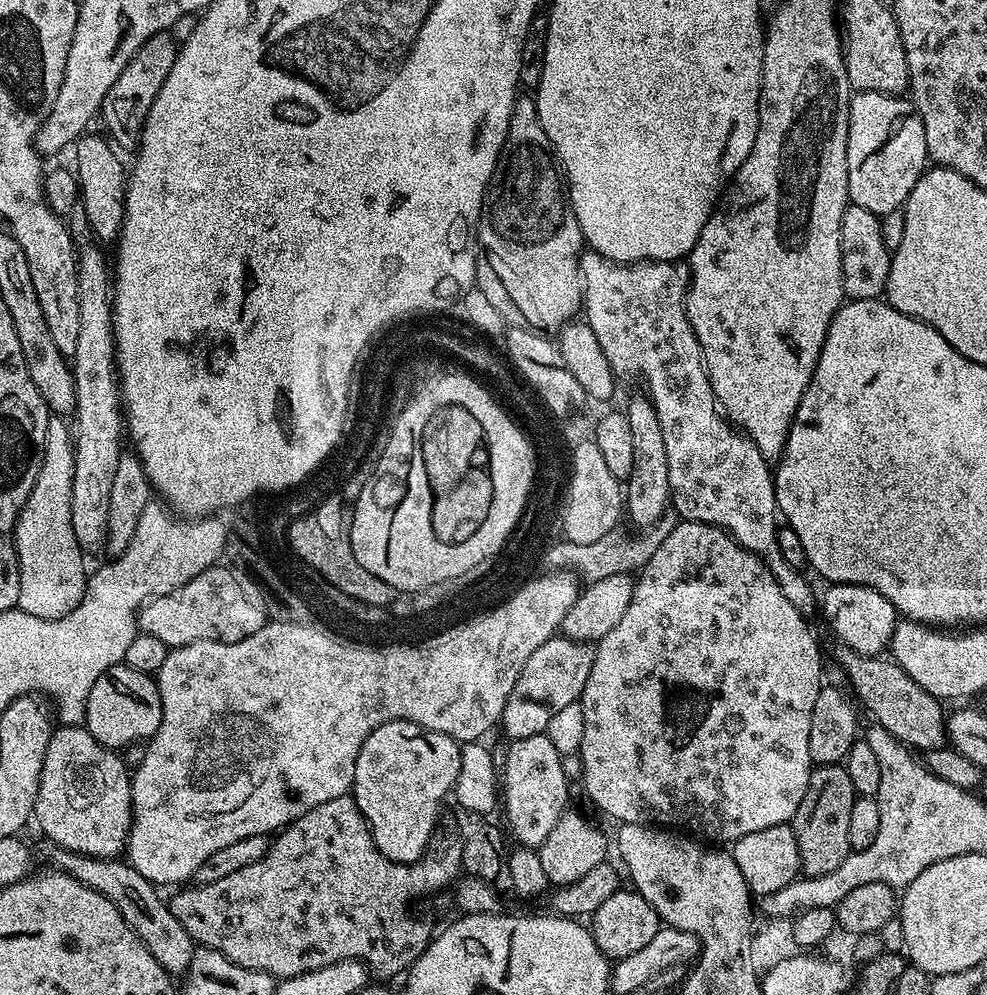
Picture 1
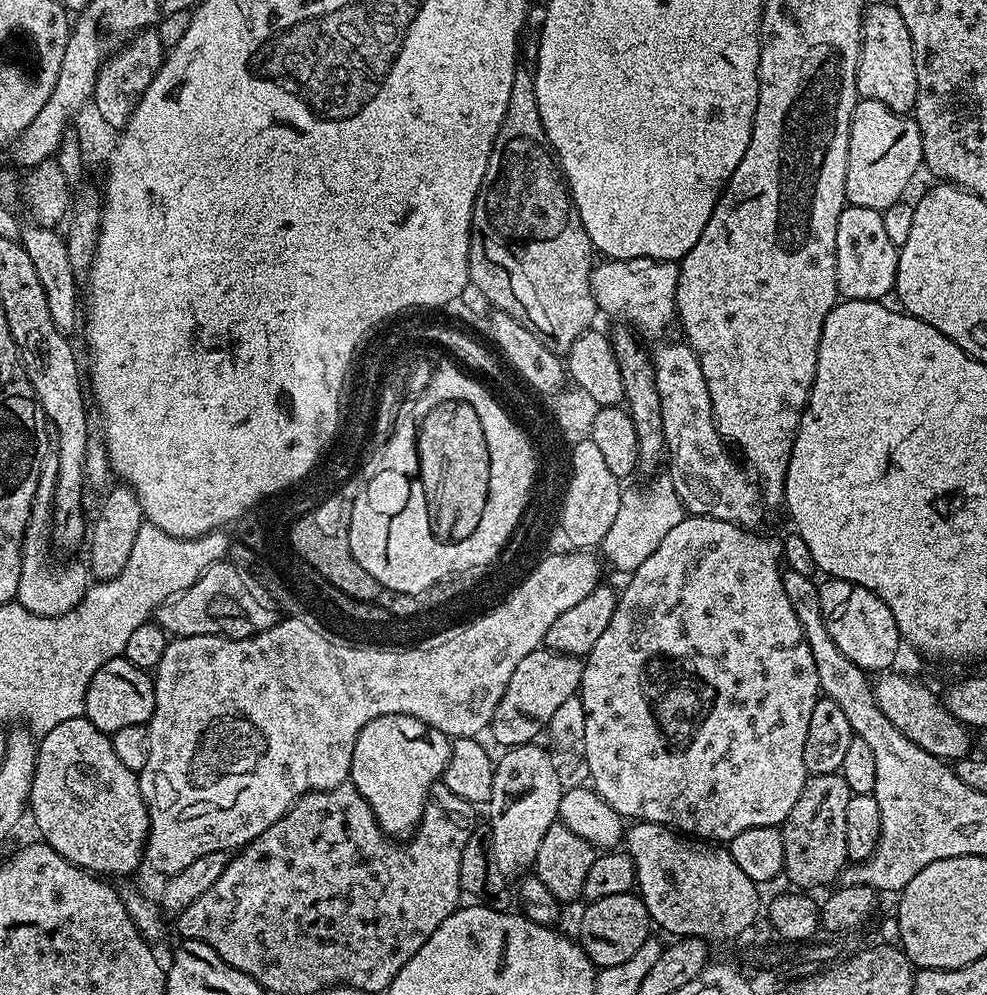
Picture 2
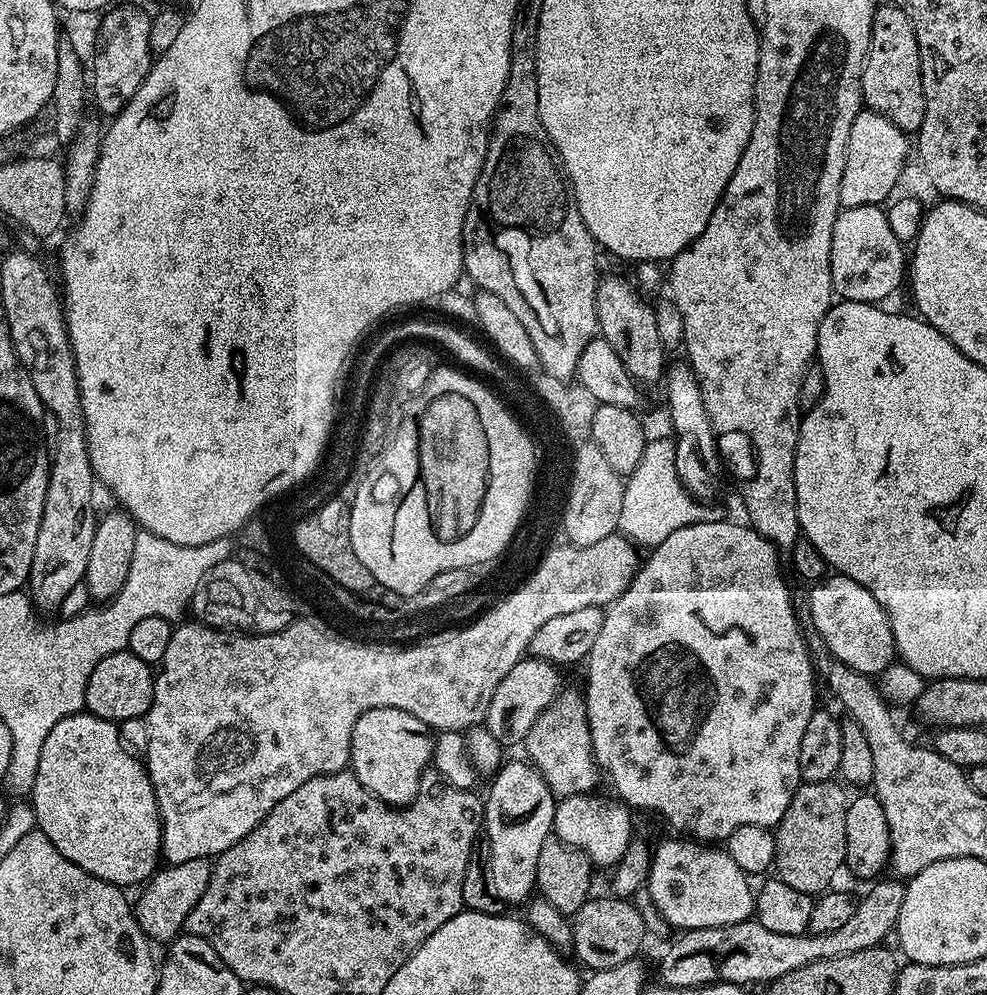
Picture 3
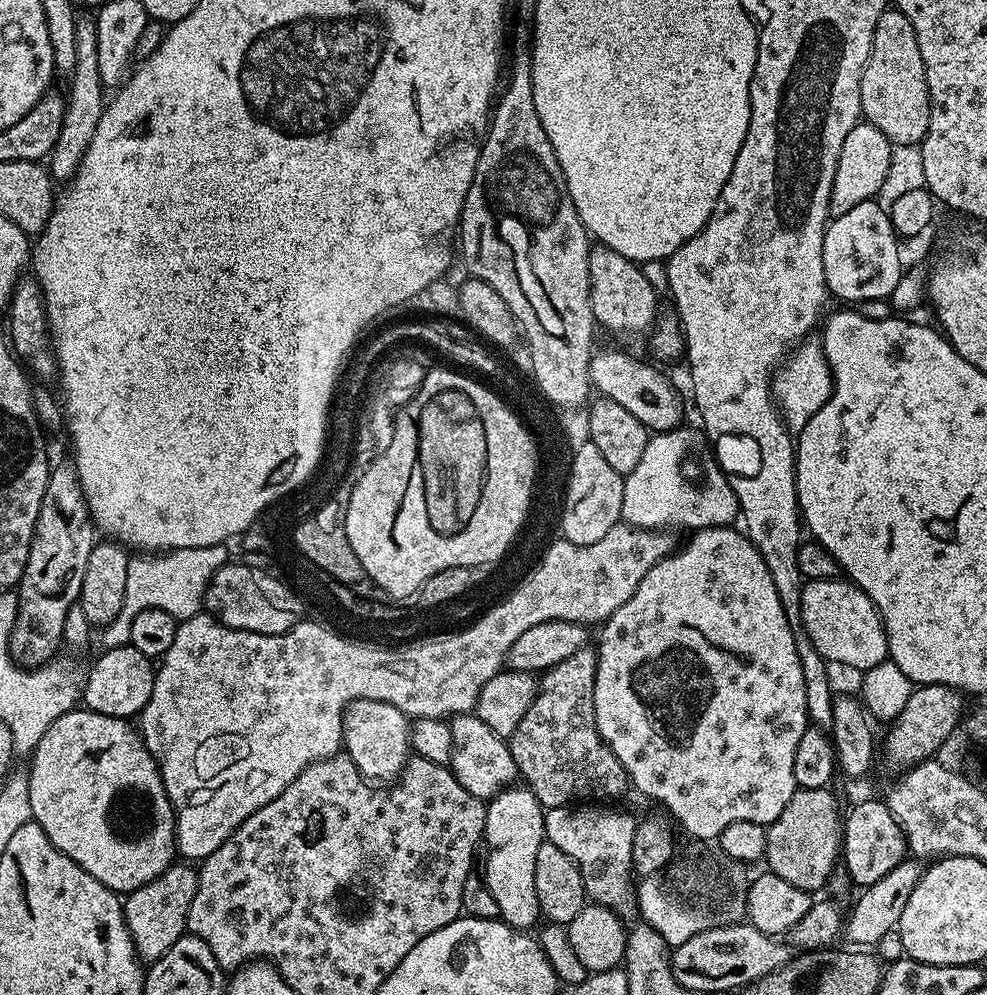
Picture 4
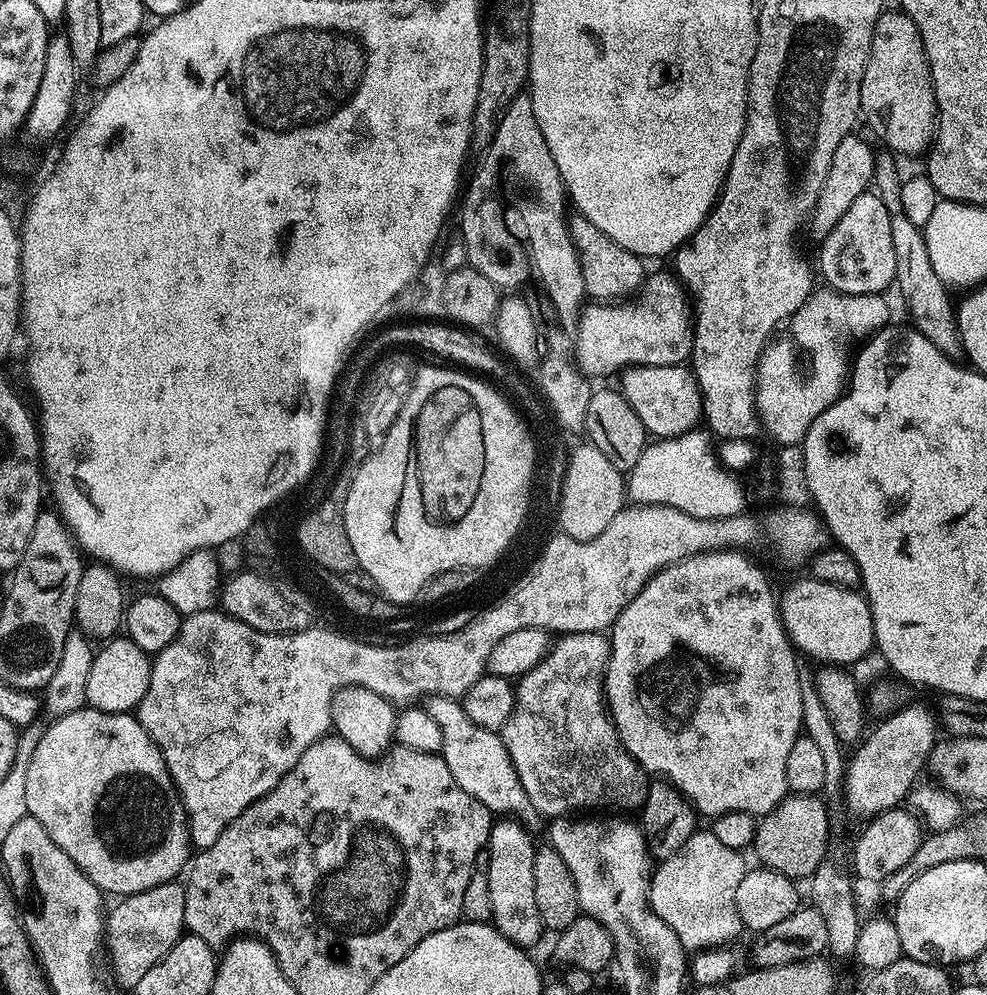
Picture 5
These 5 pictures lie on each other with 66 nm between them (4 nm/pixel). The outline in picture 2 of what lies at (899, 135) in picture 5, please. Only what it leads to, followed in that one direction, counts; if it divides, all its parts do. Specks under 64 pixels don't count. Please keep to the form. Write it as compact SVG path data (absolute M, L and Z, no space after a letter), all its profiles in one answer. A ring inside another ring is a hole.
M869 3L864 9L856 94L862 100L882 102L882 106L890 106L895 112L908 114L916 107L918 70L914 66L914 42L910 42L910 30L906 30L906 22L902 22L895 3Z

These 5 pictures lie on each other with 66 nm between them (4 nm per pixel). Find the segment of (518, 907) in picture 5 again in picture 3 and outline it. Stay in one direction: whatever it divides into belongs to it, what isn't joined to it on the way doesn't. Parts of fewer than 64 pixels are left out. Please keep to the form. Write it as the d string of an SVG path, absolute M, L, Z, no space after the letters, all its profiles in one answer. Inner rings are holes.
M524 758L512 760L509 764L508 761L501 763L500 769L494 773L491 780L488 800L486 796L482 804L482 828L490 850L490 882L494 882L494 892L505 905L523 905L537 891L538 853L542 850L542 842L546 842L553 835L552 823L557 797L553 796L540 771Z

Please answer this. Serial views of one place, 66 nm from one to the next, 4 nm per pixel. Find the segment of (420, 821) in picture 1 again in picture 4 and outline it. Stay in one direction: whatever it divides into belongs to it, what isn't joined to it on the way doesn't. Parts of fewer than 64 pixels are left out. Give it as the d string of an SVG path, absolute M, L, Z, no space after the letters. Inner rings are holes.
M355 700L344 712L342 748L369 781L392 782L403 773L410 759L412 733L410 717L398 706L377 700Z

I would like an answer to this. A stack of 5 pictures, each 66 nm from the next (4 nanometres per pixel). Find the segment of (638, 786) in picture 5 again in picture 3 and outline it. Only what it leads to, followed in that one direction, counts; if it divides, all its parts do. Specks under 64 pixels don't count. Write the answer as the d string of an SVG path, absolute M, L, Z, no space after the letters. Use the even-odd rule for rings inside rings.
M565 687L560 695L552 699L550 706L538 714L538 722L530 726L530 734L526 734L522 748L528 751L527 759L540 771L553 796L557 798L579 792L591 793L595 789L592 787L602 780L601 769L597 768L592 753L586 702L579 687Z

